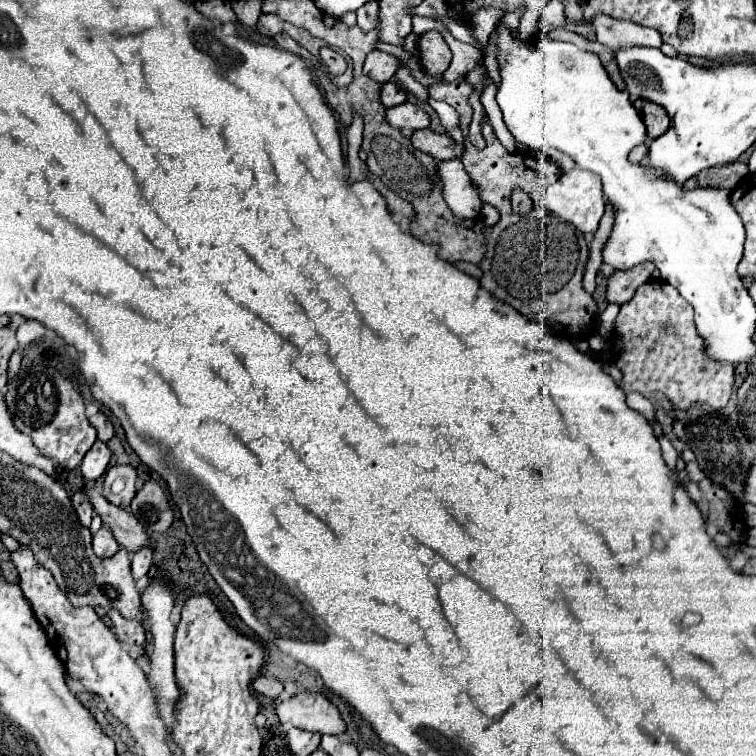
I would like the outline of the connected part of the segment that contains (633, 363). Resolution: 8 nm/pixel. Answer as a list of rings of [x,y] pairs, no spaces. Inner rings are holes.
[[[653,279],[643,283],[635,297],[621,305],[613,335],[617,335],[623,345],[617,357],[613,357],[613,363],[623,375],[621,389],[625,393],[637,391],[647,395],[651,391],[661,391],[677,409],[687,409],[693,403],[707,403],[713,409],[727,405],[735,383],[735,365],[725,365],[725,361],[713,361],[711,357],[705,357],[705,341],[701,341],[701,335],[693,327],[693,307],[677,293],[675,287]]]

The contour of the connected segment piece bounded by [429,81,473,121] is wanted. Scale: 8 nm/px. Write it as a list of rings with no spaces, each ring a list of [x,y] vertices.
[[[443,81],[429,87],[429,95],[455,107],[461,121],[471,121],[471,107],[467,105],[467,97],[471,93],[473,93],[473,87],[467,81],[453,81],[453,83]]]

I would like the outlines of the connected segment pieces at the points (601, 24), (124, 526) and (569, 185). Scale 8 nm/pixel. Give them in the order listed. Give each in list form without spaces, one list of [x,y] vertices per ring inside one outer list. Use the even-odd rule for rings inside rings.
[[[599,15],[591,21],[597,31],[597,41],[617,51],[619,47],[646,46],[660,48],[661,35],[655,29],[643,27],[631,21],[619,21],[607,15]]]
[[[93,487],[85,489],[89,503],[93,505],[93,511],[97,515],[101,515],[103,525],[107,529],[111,529],[115,541],[119,543],[119,547],[125,547],[127,551],[137,551],[143,547],[155,549],[155,543],[151,541],[147,529],[137,521],[137,517],[129,511],[125,511],[123,507],[115,507],[111,505],[99,491],[95,491]]]
[[[573,167],[571,171],[565,171],[553,185],[547,187],[543,201],[549,211],[565,219],[567,223],[575,225],[583,233],[595,233],[599,227],[599,221],[605,213],[605,201],[603,201],[603,191],[601,191],[601,177],[597,177],[591,171],[581,171]]]

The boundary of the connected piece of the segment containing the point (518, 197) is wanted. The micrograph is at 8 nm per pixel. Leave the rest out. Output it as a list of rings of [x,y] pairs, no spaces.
[[[513,189],[513,193],[511,193],[511,205],[513,205],[513,211],[519,213],[519,215],[527,215],[533,209],[531,197],[525,191],[521,191],[521,189]]]

